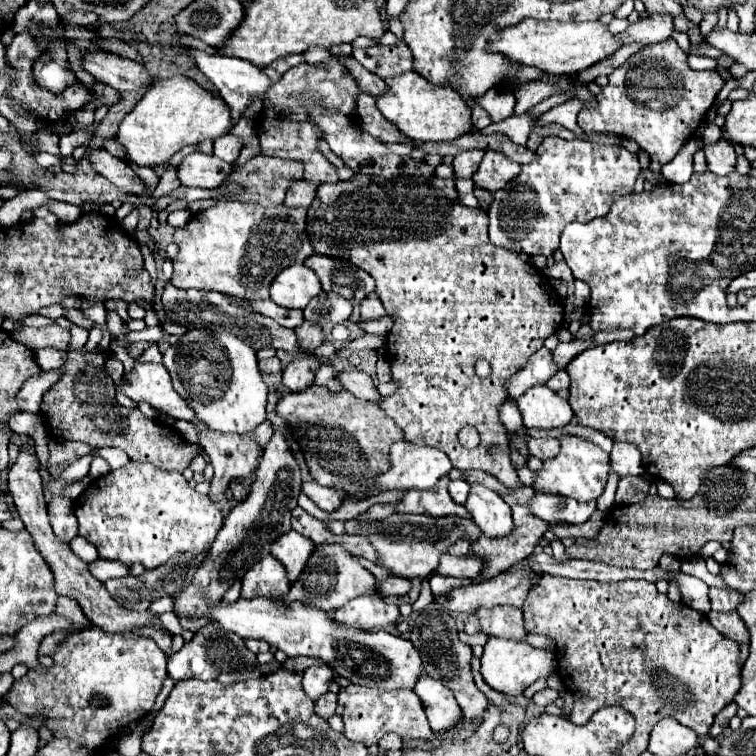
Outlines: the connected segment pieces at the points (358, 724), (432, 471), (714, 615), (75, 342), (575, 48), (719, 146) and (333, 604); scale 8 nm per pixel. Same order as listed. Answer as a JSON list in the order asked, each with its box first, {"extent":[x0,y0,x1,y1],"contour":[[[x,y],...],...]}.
[{"extent":[339,684,433,746],"contour":[[[349,684],[339,692],[339,704],[343,706],[343,734],[349,740],[363,742],[365,746],[377,744],[385,732],[397,732],[401,738],[433,738],[423,704],[413,690],[369,690],[357,684]]]},{"extent":[373,442,453,494],"contour":[[[395,442],[391,448],[391,470],[377,476],[373,494],[395,488],[431,488],[453,468],[447,454],[437,448],[421,448],[411,442]]]},{"extent":[707,610,749,644],"contour":[[[711,610],[711,612],[707,614],[707,618],[713,622],[713,626],[715,626],[721,634],[727,634],[727,636],[733,638],[737,644],[749,644],[747,626],[745,626],[745,622],[739,620],[737,610],[731,610],[731,612],[715,612],[715,610]]]},{"extent":[69,323,89,348],"contour":[[[73,323],[73,333],[69,348],[83,348],[88,340],[89,332],[87,329]]]},{"extent":[489,18,621,74],"contour":[[[525,18],[515,26],[501,32],[499,40],[489,44],[491,52],[499,52],[527,66],[535,66],[547,74],[577,74],[587,70],[591,64],[611,56],[621,48],[617,34],[607,24],[595,22],[557,22],[557,20],[533,20]]]},{"extent":[703,138,735,174],"contour":[[[725,138],[717,140],[713,146],[703,146],[707,158],[707,170],[713,174],[731,174],[735,170],[735,150]]]},{"extent":[283,544,377,610],"contour":[[[321,544],[315,546],[313,554],[309,556],[305,570],[301,572],[301,578],[297,578],[297,582],[291,586],[289,594],[283,598],[285,604],[289,602],[303,602],[309,606],[317,606],[321,610],[337,610],[341,608],[345,602],[349,602],[351,598],[357,598],[361,594],[377,594],[375,592],[375,576],[365,570],[359,562],[357,556],[351,556],[345,546],[341,544]]]}]

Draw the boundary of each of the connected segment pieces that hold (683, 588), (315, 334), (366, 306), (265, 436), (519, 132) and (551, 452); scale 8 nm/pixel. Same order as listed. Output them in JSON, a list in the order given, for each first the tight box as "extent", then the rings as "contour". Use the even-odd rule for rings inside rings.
[{"extent":[675,572,709,614],"contour":[[[679,572],[675,576],[675,582],[679,584],[679,592],[683,596],[683,602],[691,606],[697,612],[707,614],[709,612],[709,596],[707,596],[707,584],[695,576],[687,576]]]},{"extent":[295,320,323,354],"contour":[[[305,320],[305,322],[295,330],[295,334],[297,334],[297,338],[301,340],[305,354],[309,354],[315,346],[319,346],[319,344],[323,342],[323,328],[321,328],[319,324],[315,324],[315,322],[309,322],[309,320]]]},{"extent":[361,292,385,320],"contour":[[[377,292],[369,294],[369,298],[365,298],[361,302],[361,320],[371,320],[371,318],[381,318],[385,316],[385,308],[383,308],[383,302],[379,298]]]},{"extent":[255,420,273,448],"contour":[[[265,420],[265,422],[255,430],[255,434],[257,434],[257,438],[259,438],[259,444],[265,448],[265,444],[269,442],[269,438],[271,438],[271,434],[273,434],[273,426],[271,426],[271,422]]]},{"extent":[483,112,539,144],"contour":[[[529,112],[523,114],[523,116],[521,116],[521,114],[519,114],[519,116],[511,116],[511,118],[503,120],[503,122],[489,124],[489,126],[483,130],[483,134],[495,134],[495,132],[501,132],[501,134],[513,138],[513,142],[517,142],[517,144],[525,144],[525,142],[527,142],[527,134],[535,128],[537,120],[539,120],[539,118],[531,116]]]},{"extent":[527,438,559,460],"contour":[[[527,438],[529,454],[537,456],[539,460],[547,460],[559,454],[559,438]]]}]

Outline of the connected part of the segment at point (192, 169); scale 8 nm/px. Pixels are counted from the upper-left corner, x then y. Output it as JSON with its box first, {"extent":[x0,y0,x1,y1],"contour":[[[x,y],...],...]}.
{"extent":[177,152,233,188],"contour":[[[193,152],[187,154],[177,166],[177,176],[183,186],[195,188],[217,188],[233,172],[233,166],[219,160],[213,154]]]}

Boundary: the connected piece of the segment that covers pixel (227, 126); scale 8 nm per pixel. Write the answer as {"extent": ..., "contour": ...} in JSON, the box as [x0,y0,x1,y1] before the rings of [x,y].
{"extent":[117,76,233,166],"contour":[[[173,76],[159,80],[157,86],[151,86],[139,104],[121,120],[117,130],[117,140],[127,150],[127,160],[139,166],[155,166],[169,162],[169,158],[187,144],[201,140],[215,140],[231,132],[233,120],[227,102],[201,88],[195,80],[187,76]]]}

